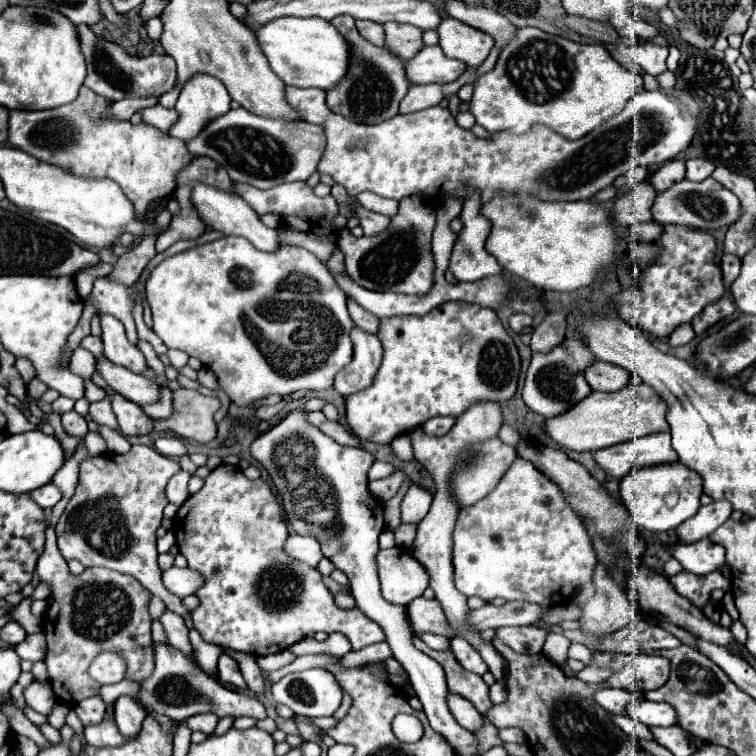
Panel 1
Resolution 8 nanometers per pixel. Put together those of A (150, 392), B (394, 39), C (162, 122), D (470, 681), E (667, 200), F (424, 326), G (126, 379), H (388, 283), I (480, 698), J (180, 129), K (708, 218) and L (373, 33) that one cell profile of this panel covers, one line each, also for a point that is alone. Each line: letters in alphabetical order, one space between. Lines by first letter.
A G
B
C
D I
E K
F
H
J
L

